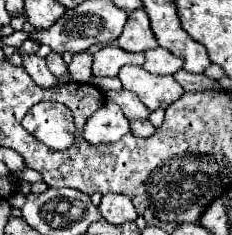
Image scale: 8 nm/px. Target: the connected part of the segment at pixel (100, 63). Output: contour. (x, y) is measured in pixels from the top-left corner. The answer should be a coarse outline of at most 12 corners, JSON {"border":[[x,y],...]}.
{"border":[[105,45],[93,55],[93,77],[117,77],[127,63],[143,65],[143,53]]}

